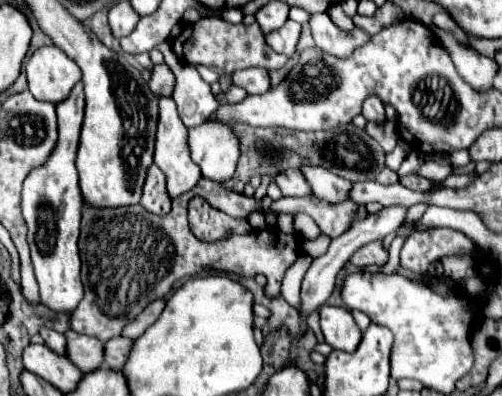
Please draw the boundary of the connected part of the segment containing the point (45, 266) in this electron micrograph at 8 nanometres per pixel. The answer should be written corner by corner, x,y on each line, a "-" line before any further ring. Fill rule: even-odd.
77,83
71,95
57,105
57,121
59,121
59,139
47,163
29,171
27,179
23,181
23,195
21,195
21,213
27,223
27,241
31,247
31,261
35,267
35,277
41,289
41,301
53,311
71,313
79,301
83,299
83,285
81,285
81,259
77,249
79,239
79,225
83,217
83,197
77,183
77,143
79,131
83,123
83,85

